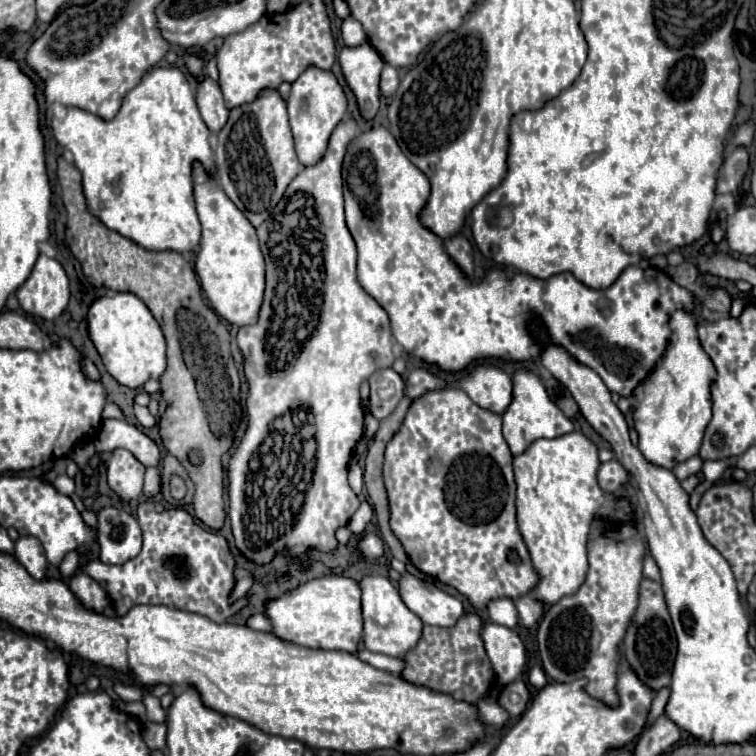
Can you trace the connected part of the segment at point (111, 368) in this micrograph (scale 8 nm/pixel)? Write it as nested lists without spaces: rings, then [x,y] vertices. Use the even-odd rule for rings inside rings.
[[[109,293],[103,295],[99,299],[95,299],[89,305],[87,311],[87,329],[89,329],[89,337],[95,345],[95,349],[99,351],[103,365],[107,367],[107,371],[111,373],[111,377],[125,387],[131,389],[139,389],[143,387],[143,383],[147,379],[159,379],[165,371],[165,337],[161,333],[159,323],[155,321],[155,317],[151,315],[151,311],[147,309],[147,305],[133,293]]]

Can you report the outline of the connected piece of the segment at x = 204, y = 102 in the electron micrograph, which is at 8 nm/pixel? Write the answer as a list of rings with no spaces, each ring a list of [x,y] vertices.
[[[205,75],[203,81],[197,83],[195,97],[197,97],[195,101],[197,101],[197,107],[199,107],[201,117],[207,123],[207,127],[213,133],[221,131],[221,127],[227,123],[229,111],[225,109],[223,95],[221,95],[221,89],[219,89],[217,81],[213,81],[209,75]]]

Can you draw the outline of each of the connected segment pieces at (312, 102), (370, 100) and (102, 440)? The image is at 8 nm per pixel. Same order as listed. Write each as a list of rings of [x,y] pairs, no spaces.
[[[307,67],[291,83],[287,109],[289,109],[289,125],[295,137],[295,151],[299,161],[305,167],[315,165],[325,153],[331,131],[345,117],[345,111],[347,111],[345,91],[331,71],[321,71],[319,67]]]
[[[369,43],[343,47],[339,53],[339,63],[349,87],[359,101],[361,115],[365,119],[375,117],[379,109],[379,75],[385,65],[379,53]]]
[[[103,419],[101,427],[95,435],[97,451],[113,451],[113,449],[129,449],[145,467],[159,465],[159,449],[157,445],[135,425],[123,419]]]

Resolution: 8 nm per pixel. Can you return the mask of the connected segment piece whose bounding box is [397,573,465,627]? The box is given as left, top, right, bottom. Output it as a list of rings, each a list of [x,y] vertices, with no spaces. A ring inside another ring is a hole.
[[[403,573],[399,577],[397,591],[403,603],[427,625],[453,627],[457,619],[465,613],[463,603],[457,597],[409,573]]]

